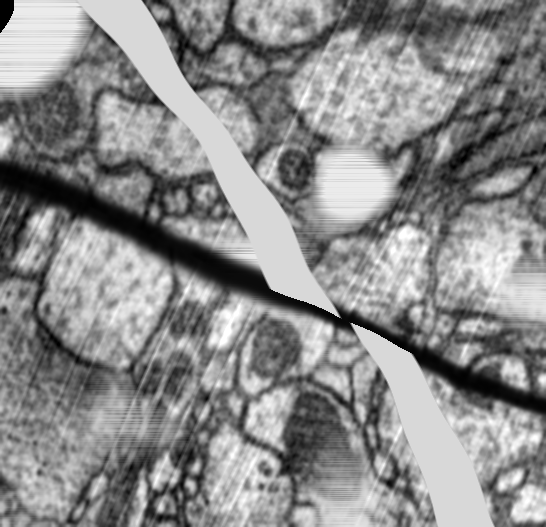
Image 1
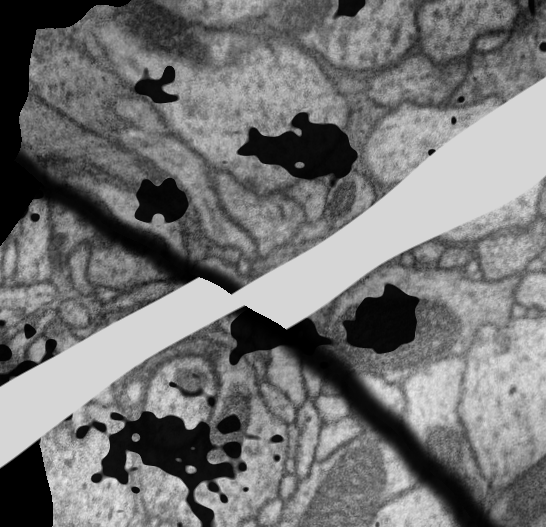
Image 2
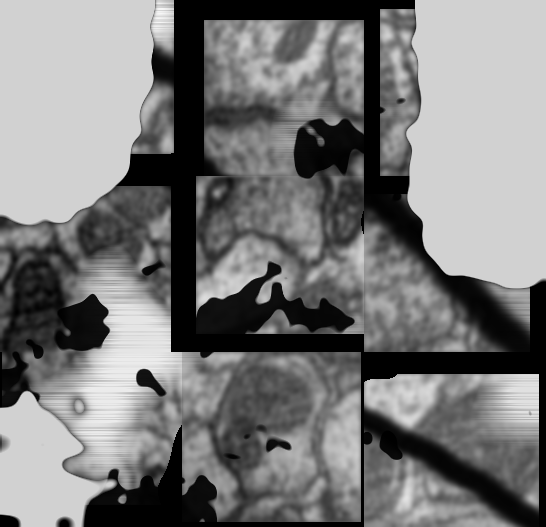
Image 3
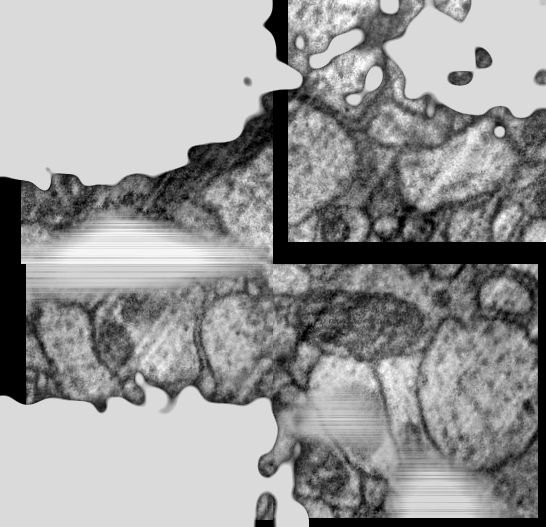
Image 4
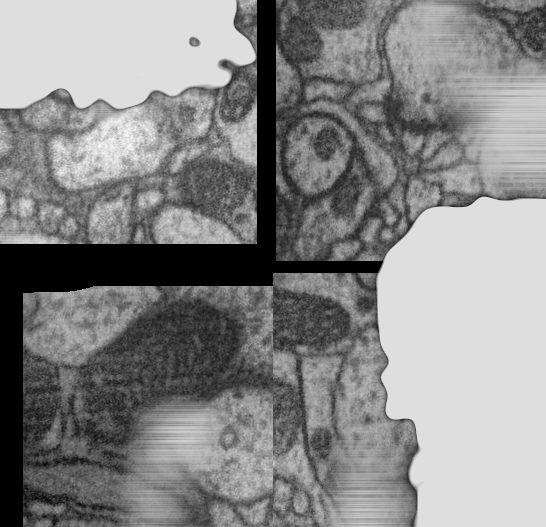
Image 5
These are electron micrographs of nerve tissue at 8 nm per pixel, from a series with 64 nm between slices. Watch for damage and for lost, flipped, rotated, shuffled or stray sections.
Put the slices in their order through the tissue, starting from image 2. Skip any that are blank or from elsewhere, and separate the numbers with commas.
2, 1, 4, 5, 3

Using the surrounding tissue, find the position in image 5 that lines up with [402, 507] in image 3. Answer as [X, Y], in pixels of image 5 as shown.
[49, 454]

